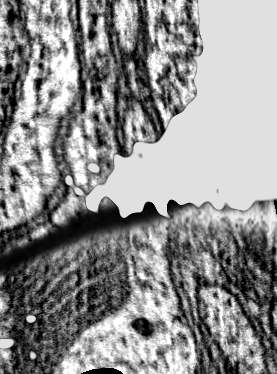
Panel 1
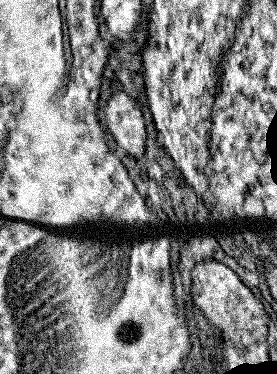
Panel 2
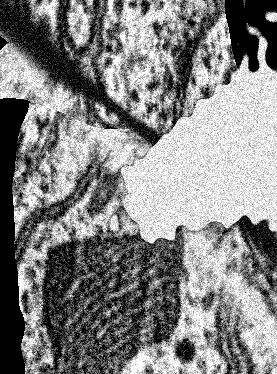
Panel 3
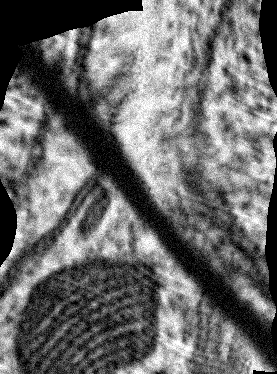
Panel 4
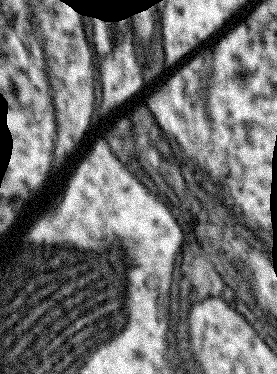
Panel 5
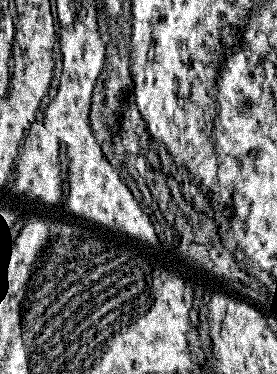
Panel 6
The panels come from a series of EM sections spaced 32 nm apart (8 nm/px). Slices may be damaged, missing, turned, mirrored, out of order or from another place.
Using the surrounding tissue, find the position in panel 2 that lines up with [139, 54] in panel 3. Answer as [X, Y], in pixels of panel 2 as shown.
[184, 65]

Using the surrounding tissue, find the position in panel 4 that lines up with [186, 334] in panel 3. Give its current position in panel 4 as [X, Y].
[163, 363]

